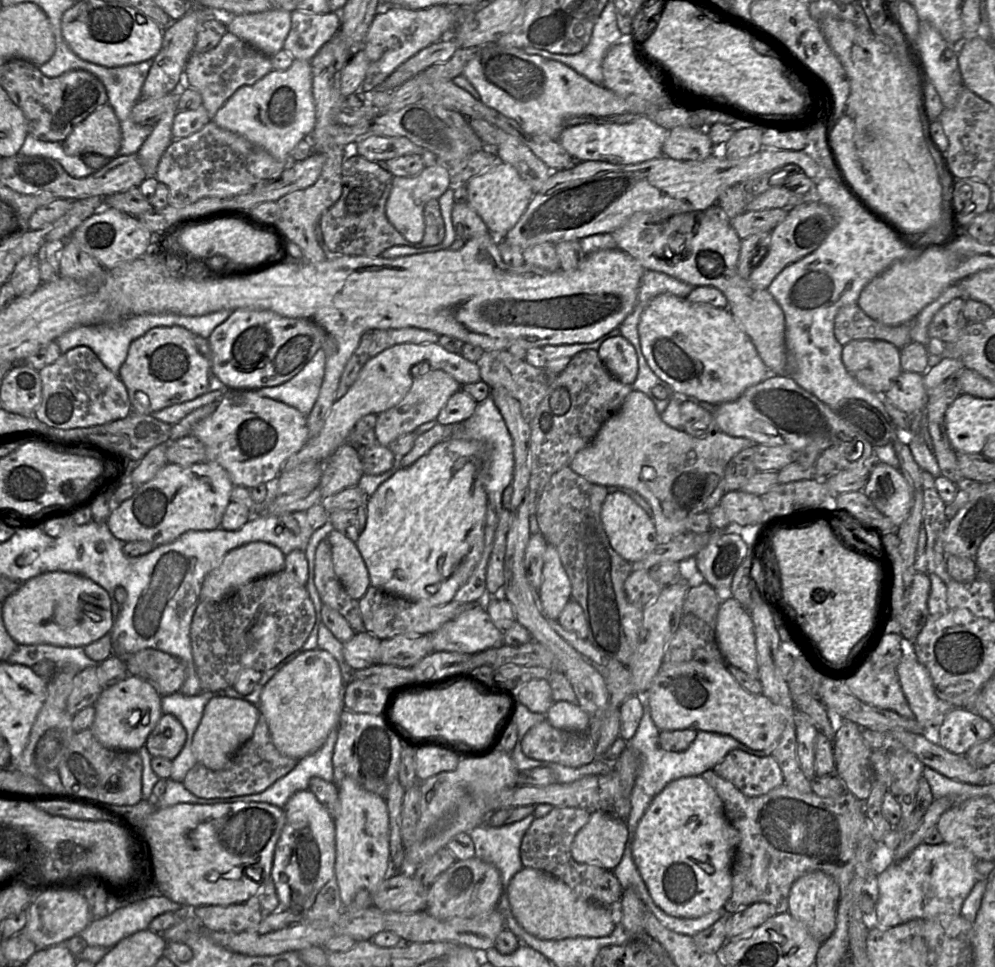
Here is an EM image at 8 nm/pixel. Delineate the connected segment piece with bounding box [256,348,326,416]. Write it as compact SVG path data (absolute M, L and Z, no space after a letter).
M320 348L293 378L278 386L262 387L256 392L262 397L268 397L294 407L303 415L308 416L320 392L325 363L325 352Z

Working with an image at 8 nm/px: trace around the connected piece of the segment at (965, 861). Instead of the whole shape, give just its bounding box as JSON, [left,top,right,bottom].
[867,842,978,928]

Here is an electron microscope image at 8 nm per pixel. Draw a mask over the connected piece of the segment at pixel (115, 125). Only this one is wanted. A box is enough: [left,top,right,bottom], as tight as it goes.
[62,103,121,159]

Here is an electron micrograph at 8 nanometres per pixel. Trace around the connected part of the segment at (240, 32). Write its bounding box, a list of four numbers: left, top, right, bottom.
[227,8,291,57]

